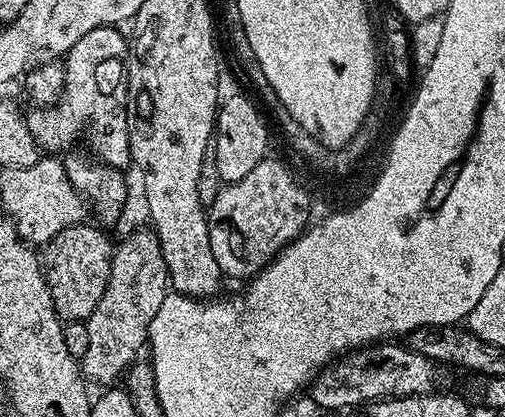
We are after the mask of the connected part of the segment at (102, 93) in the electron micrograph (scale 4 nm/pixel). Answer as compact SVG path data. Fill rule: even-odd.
M110 26L108 28L97 28L91 34L87 34L83 38L79 38L79 42L75 42L75 46L71 46L71 50L64 57L63 63L65 66L65 92L61 95L60 100L57 101L55 106L41 106L36 110L37 112L28 113L27 119L29 122L29 133L32 134L33 140L37 143L38 149L47 151L49 154L65 154L70 151L69 148L73 143L76 142L77 139L80 138L81 135L85 132L85 127L88 126L89 123L93 120L93 148L92 151L95 153L96 159L100 160L103 164L108 164L110 168L119 168L122 170L128 169L130 167L131 161L129 158L129 134L131 131L131 123L129 124L129 114L125 111L125 104L128 102L129 98L127 96L129 92L129 76L131 80L131 72L125 69L125 60L127 64L127 57L130 55L131 48L127 43L127 36L125 40L125 36L121 33L121 30L118 30L116 27Z

